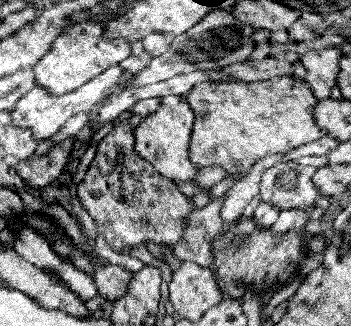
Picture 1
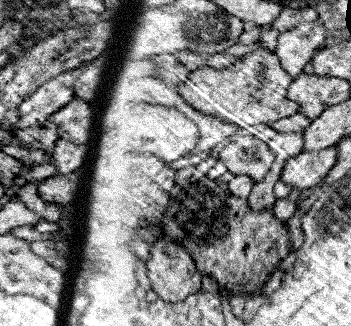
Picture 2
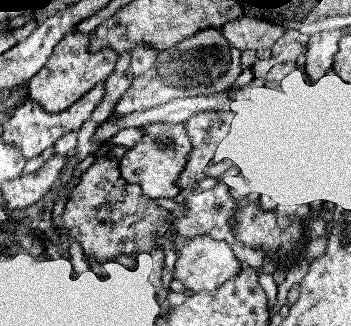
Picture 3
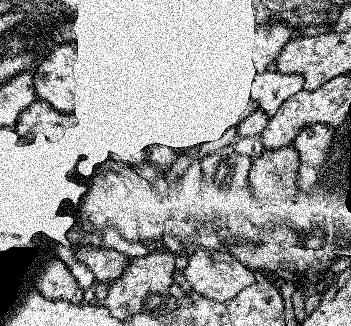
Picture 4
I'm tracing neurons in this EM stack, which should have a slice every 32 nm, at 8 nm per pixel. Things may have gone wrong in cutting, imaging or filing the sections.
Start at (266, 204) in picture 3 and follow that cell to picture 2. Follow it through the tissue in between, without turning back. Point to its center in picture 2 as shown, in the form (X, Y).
(242, 185)

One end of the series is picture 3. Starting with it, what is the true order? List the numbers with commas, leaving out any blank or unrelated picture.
3, 1, 4, 2

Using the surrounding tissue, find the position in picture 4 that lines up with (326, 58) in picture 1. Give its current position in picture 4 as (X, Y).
(271, 41)

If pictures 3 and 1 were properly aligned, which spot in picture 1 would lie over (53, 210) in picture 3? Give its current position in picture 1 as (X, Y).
(70, 187)

